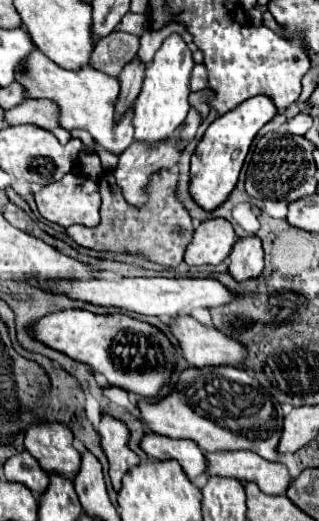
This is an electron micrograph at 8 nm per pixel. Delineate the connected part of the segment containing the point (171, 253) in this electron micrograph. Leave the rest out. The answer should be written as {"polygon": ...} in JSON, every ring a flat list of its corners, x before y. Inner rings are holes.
{"polygon":[[163,169,155,173,149,183,149,201,141,209,133,209,125,203,119,189,111,189,113,173,103,173,99,179,101,191,101,225,97,229,85,229,83,225,73,225,67,235,81,247,93,251,111,253,141,253,145,259,159,263,163,267,177,267,183,261,183,253,193,237,193,221,185,207,175,199,175,187,179,173,175,169]]}

